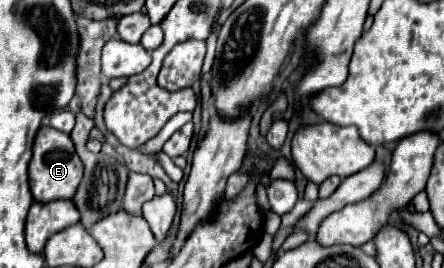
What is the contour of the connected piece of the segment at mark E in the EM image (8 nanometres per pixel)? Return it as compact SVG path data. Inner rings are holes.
M42 125L34 137L32 159L28 163L28 185L34 201L48 203L56 199L72 199L72 193L76 193L76 185L80 183L82 171L84 171L84 165L76 157L70 135L60 133L48 125Z

